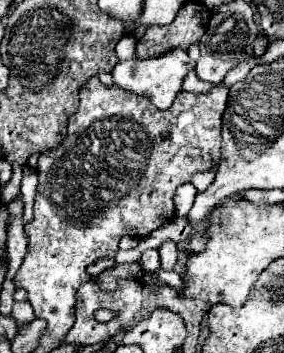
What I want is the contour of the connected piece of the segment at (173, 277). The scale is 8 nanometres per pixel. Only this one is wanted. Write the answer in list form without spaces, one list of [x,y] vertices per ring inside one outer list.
[[[142,268],[142,272],[144,272],[144,274],[154,274],[156,280],[160,280],[160,282],[164,282],[164,284],[168,284],[168,286],[174,286],[176,290],[182,290],[180,274],[176,274],[176,272],[172,272],[172,270],[162,270],[162,268],[158,268],[156,272],[148,272],[148,270]]]

